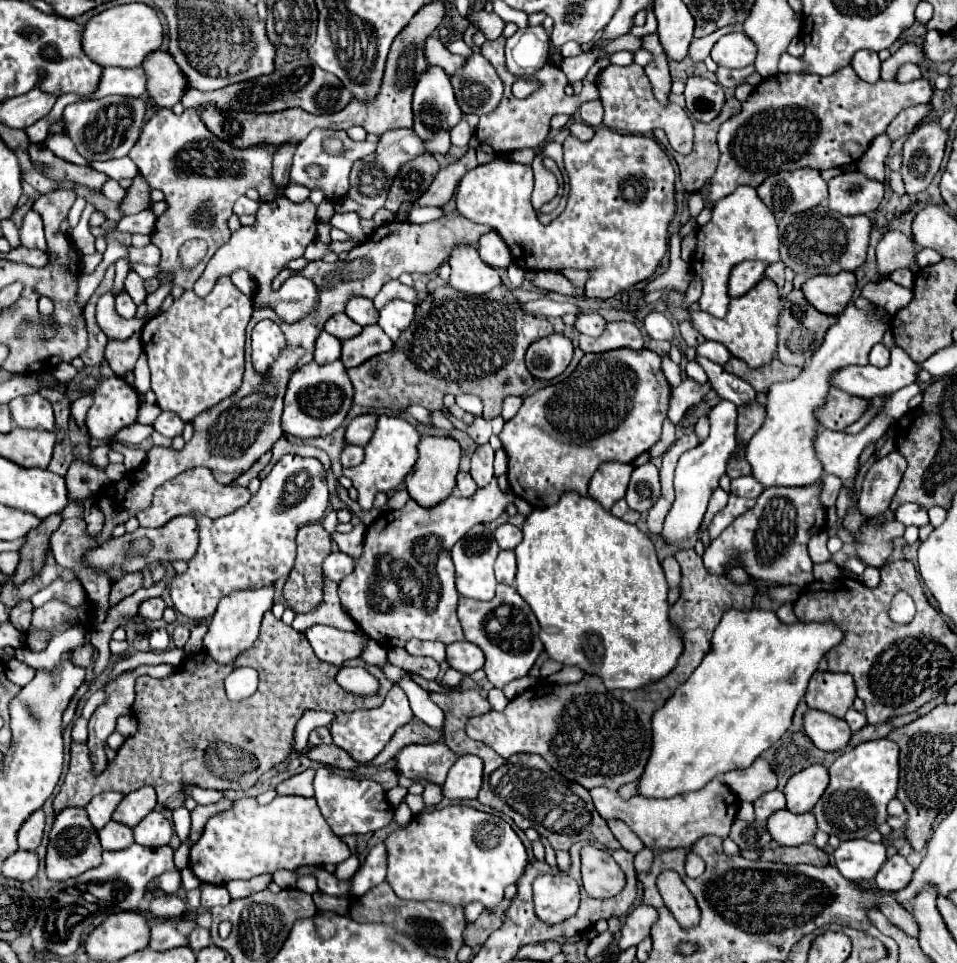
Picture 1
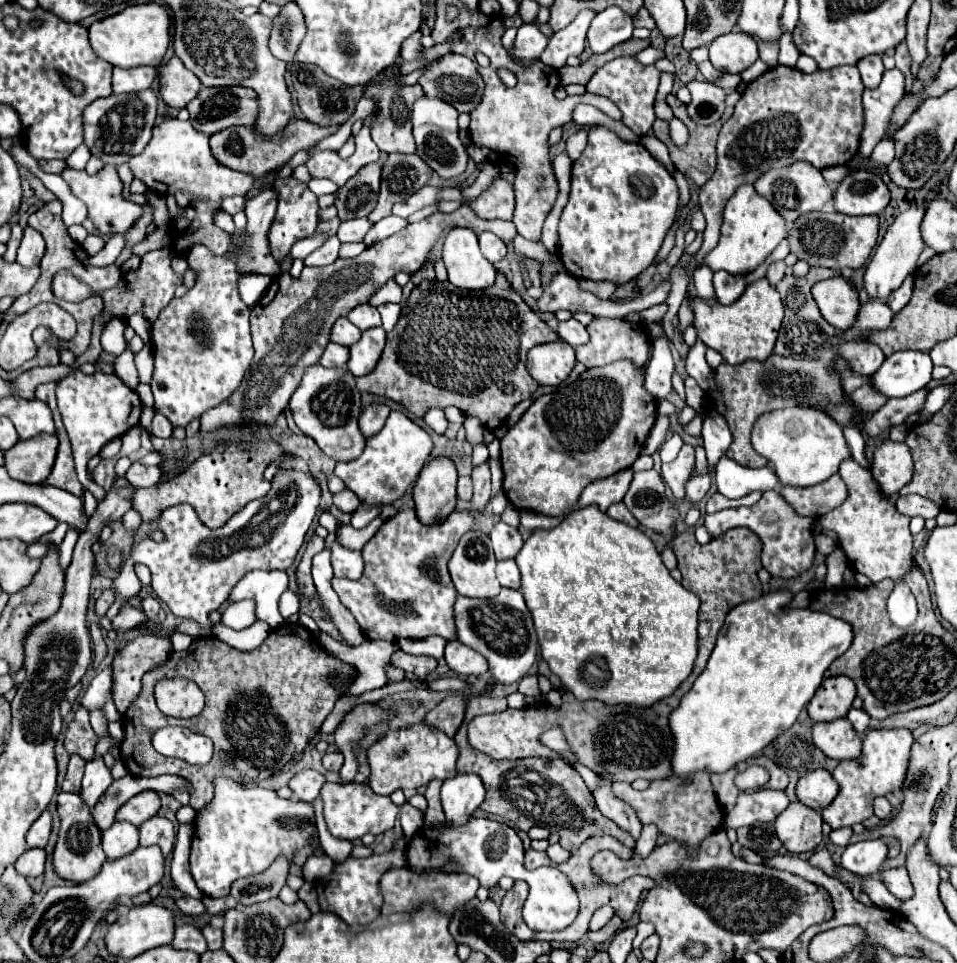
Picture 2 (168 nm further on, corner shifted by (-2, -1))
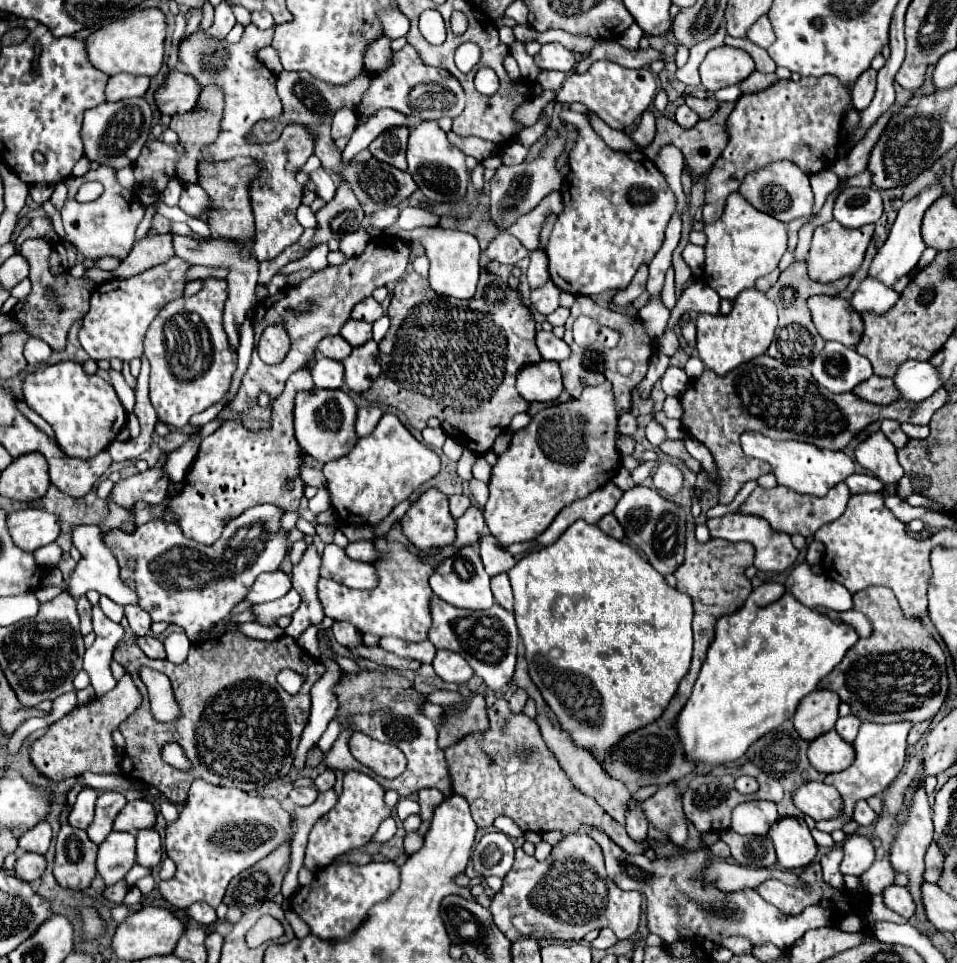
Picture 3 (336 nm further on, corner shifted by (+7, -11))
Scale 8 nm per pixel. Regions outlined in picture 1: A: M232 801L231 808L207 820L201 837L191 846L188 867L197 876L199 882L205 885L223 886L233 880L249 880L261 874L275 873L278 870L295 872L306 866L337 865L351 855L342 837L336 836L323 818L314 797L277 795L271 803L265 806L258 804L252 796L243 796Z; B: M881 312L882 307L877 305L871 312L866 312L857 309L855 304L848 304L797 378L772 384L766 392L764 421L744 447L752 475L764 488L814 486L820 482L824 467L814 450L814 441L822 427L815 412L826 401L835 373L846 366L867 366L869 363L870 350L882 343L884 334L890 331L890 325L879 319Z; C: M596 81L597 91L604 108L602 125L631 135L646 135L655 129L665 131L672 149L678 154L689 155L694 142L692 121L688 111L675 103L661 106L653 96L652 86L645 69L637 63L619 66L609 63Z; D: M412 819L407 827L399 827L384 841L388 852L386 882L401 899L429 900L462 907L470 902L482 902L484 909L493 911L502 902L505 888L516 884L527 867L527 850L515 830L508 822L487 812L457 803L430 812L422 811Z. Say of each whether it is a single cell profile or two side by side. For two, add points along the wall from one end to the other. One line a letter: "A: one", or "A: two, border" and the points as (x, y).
A: one
B: one
C: one
D: one

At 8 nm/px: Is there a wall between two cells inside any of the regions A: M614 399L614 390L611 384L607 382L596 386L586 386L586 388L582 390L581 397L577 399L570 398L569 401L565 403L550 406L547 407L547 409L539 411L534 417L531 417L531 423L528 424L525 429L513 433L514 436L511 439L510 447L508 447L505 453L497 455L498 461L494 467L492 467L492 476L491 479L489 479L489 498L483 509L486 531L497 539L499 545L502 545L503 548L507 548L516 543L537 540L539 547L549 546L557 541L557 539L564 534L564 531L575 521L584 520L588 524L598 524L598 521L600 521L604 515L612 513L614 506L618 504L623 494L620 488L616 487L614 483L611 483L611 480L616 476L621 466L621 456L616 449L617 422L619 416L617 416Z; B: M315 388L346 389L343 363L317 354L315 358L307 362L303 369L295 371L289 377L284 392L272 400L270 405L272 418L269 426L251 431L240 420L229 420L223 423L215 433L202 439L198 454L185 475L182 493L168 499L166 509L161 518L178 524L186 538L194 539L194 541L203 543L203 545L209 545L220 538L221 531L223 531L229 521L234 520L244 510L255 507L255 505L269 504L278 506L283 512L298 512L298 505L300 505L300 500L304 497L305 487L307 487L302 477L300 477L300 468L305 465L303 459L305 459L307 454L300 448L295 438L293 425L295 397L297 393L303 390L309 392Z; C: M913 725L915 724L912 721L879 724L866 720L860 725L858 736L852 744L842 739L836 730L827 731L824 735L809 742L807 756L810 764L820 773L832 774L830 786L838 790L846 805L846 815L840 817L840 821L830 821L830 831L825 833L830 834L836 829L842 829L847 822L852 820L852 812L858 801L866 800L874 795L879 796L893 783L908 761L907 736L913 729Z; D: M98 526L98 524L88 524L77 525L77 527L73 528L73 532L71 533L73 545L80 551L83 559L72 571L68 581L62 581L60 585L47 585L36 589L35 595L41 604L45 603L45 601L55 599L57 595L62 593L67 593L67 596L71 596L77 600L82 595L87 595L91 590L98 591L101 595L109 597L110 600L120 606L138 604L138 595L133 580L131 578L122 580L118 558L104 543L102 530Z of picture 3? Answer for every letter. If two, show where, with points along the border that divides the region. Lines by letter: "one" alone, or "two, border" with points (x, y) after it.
A: two, border (610, 482), (601, 484), (587, 495), (570, 502), (537, 539)
B: two, border (315, 358), (310, 366), (310, 373), (315, 387)
C: two, border (852, 744), (855, 753), (854, 760), (844, 770), (831, 773)
D: one

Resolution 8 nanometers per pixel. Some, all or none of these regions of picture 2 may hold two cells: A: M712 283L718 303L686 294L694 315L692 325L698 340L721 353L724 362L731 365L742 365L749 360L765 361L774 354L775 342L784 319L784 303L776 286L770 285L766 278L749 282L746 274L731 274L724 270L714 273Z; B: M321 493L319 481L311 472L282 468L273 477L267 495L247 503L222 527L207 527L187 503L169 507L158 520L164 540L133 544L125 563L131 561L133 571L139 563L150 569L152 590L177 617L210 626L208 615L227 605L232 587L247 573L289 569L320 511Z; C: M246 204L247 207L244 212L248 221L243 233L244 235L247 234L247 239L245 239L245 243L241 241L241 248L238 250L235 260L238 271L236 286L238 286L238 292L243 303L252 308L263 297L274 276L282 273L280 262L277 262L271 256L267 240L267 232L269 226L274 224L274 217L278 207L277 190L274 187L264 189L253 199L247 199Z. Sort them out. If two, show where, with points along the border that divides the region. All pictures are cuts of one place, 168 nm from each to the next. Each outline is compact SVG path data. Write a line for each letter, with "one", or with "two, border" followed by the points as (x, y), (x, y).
A: two, border (749, 282), (733, 302), (725, 305), (717, 303)
B: one
C: two, border (238, 272), (255, 271), (273, 276)

